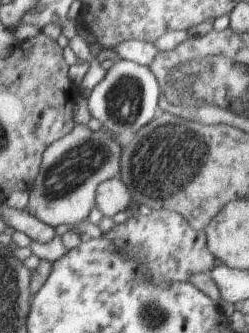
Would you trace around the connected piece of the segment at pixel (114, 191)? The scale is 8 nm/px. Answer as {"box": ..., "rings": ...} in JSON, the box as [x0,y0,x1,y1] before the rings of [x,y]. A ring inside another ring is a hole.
{"box":[96,176,133,217],"rings":[[[119,176],[111,179],[105,178],[96,191],[96,208],[104,216],[113,217],[119,212],[127,211],[132,195],[133,193]]]}

